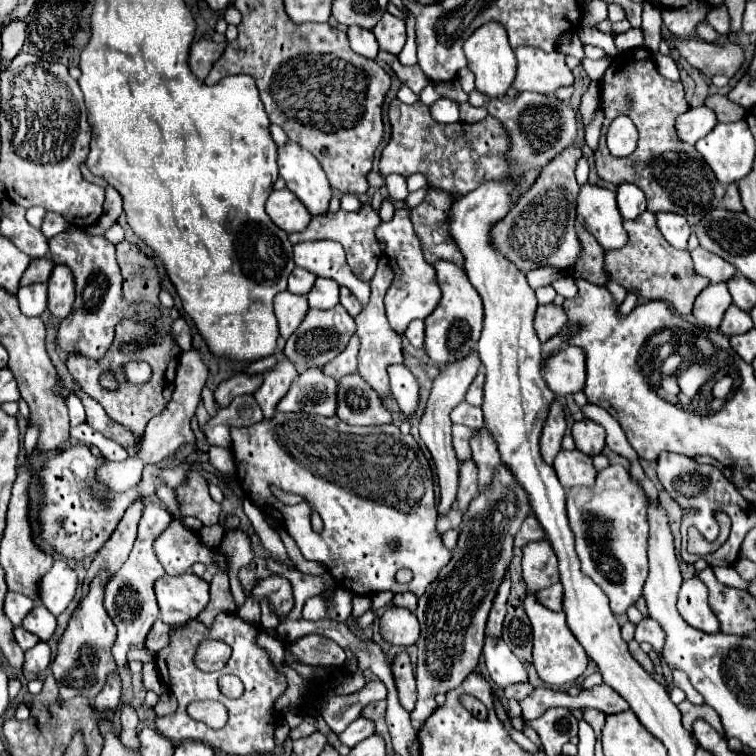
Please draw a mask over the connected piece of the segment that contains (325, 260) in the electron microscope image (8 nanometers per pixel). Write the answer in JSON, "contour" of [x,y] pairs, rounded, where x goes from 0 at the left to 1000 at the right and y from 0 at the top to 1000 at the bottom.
{"contour":[[[403,319],[390,327],[390,351],[401,353],[419,366],[435,366],[454,374],[480,401],[488,401],[488,374],[467,364],[456,345],[456,332],[443,319]]]}

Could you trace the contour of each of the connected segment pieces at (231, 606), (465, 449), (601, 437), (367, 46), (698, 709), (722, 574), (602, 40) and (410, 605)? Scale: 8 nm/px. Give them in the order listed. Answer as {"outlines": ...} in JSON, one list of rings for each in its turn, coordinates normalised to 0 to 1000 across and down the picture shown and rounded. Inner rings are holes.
{"outlines":[[[[290,737],[290,745],[287,747],[290,747],[290,758],[279,769],[279,795],[269,806],[269,811],[261,816],[261,821],[269,824],[269,827],[274,827],[274,829],[284,821],[284,816],[290,811],[313,808],[311,795],[308,795],[308,787],[306,787],[306,779],[303,779],[300,747],[298,747],[298,742],[292,742],[292,737]]],[[[599,562],[599,591],[602,591],[602,599],[604,599],[604,607],[607,612],[623,607],[623,591],[620,591],[620,583],[626,575],[631,575],[634,567],[620,567],[615,562]]],[[[782,554],[761,557],[761,562],[755,565],[755,575],[758,575],[761,591],[779,604],[792,602],[800,591],[800,567]]],[[[472,33],[462,36],[459,41],[459,49],[462,49],[462,60],[470,70],[475,70],[478,75],[485,75],[485,78],[496,78],[499,75],[499,54],[496,54],[496,46],[488,41],[488,38],[478,38]]],[[[903,927],[901,933],[896,933],[902,946],[902,958],[909,967],[914,964],[917,954],[919,951],[933,951],[940,962],[946,962],[954,972],[956,972],[956,964],[954,964],[954,956],[951,956],[951,948],[948,943],[943,943],[943,938],[938,938],[938,933],[917,933],[914,927]]],[[[943,750],[943,755],[946,755],[948,769],[951,769],[951,771],[956,771],[956,774],[964,774],[964,776],[978,776],[978,779],[985,782],[991,778],[992,770],[983,769],[983,766],[975,761],[975,755],[972,755],[970,750]]],[[[771,41],[766,45],[767,53],[772,60],[783,60],[794,62],[806,73],[806,75],[813,75],[819,70],[812,50],[808,46],[788,41]]],[[[525,784],[517,798],[525,800],[525,803],[536,803],[541,808],[549,808],[552,806],[552,790],[546,784]]]]}

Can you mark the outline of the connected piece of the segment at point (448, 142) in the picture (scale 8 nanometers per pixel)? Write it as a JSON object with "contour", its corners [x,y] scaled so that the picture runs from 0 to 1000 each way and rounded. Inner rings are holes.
{"contour":[[[520,131],[515,136],[515,163],[517,163],[517,184],[509,192],[504,210],[501,210],[504,234],[528,229],[538,237],[546,229],[557,229],[557,231],[562,231],[562,237],[570,247],[581,247],[581,250],[599,255],[602,261],[604,258],[610,261],[610,258],[631,250],[635,241],[640,241],[640,238],[665,239],[665,234],[673,229],[673,218],[668,213],[668,202],[673,197],[673,181],[671,181],[668,171],[663,168],[663,163],[652,155],[644,155],[626,165],[620,165],[620,163],[578,165],[567,152],[567,142],[560,139],[557,134],[549,134],[546,139],[536,139],[528,131]]]}

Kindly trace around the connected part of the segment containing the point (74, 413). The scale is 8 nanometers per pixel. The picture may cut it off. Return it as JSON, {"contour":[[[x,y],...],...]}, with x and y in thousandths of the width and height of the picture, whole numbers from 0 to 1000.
{"contour":[[[91,522],[89,528],[89,541],[91,541],[91,552],[94,552],[94,562],[104,562],[112,557],[112,541],[107,536],[107,530],[99,522]]]}

